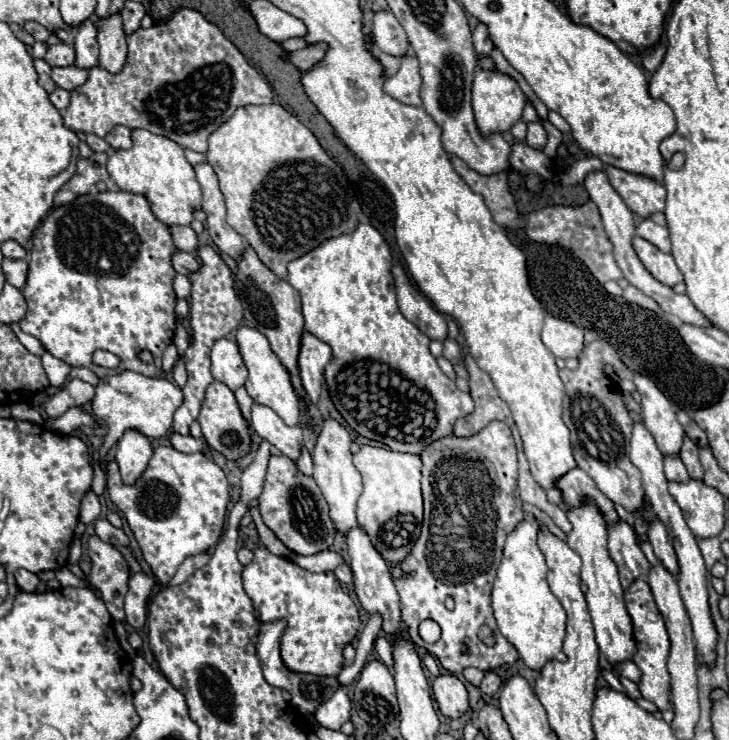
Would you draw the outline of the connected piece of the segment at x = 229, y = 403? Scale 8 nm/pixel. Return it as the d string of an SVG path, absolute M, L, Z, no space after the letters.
M213 382L207 388L207 396L203 400L201 414L199 414L199 424L201 424L203 436L205 436L205 442L209 444L209 448L223 454L227 460L239 460L251 452L249 422L243 418L239 404L235 400L235 394L223 382Z

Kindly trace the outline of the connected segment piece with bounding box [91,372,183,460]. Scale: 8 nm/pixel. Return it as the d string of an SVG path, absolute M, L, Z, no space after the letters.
M121 372L115 376L105 376L99 380L95 388L95 398L91 402L93 414L107 424L107 436L103 446L99 448L101 460L105 458L107 450L123 436L125 430L137 430L147 438L157 439L169 434L173 415L183 404L183 392L179 386L165 378L147 378L137 372Z

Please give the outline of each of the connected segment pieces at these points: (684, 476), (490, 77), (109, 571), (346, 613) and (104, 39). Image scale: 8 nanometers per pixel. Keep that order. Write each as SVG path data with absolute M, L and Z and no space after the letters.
M671 454L665 456L665 476L669 480L681 480L681 482L683 480L689 480L689 474L687 474L681 458L675 458Z
M479 68L475 72L475 80L473 80L473 112L475 112L475 122L481 130L483 136L489 134L501 134L505 130L509 130L517 120L521 120L521 112L525 106L527 98L521 92L519 84L507 76L501 74L497 70L483 70Z
M97 536L89 538L87 552L89 552L89 558L91 558L91 574L87 578L81 580L75 574L71 574L67 568L61 568L61 570L55 572L57 580L61 582L61 586L81 586L83 584L83 586L91 586L91 588L99 590L109 614L113 616L113 620L125 622L123 598L127 594L127 584L129 584L129 564L127 564L127 560L123 558L123 554L115 546L99 540Z
M257 548L255 558L243 570L243 588L261 614L261 622L287 620L281 638L281 658L293 672L309 672L317 676L337 676L343 666L343 648L355 638L361 620L357 606L343 592L333 572L313 574L287 558Z
M121 12L95 20L99 42L99 66L109 72L119 72L127 60L127 34L123 30Z

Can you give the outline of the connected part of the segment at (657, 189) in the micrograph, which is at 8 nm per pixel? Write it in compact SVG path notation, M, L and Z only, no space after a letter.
M605 166L605 174L609 178L609 184L623 198L623 202L639 216L647 218L653 212L663 212L665 188L657 180L641 174L625 172L615 166Z

